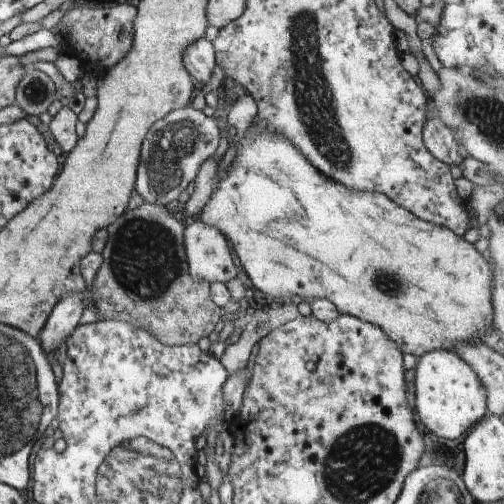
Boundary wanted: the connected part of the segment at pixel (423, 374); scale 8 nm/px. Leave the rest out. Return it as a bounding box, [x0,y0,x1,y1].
[415,349,488,438]

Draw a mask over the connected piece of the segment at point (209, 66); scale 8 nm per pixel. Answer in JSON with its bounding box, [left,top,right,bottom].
[185,39,215,84]

